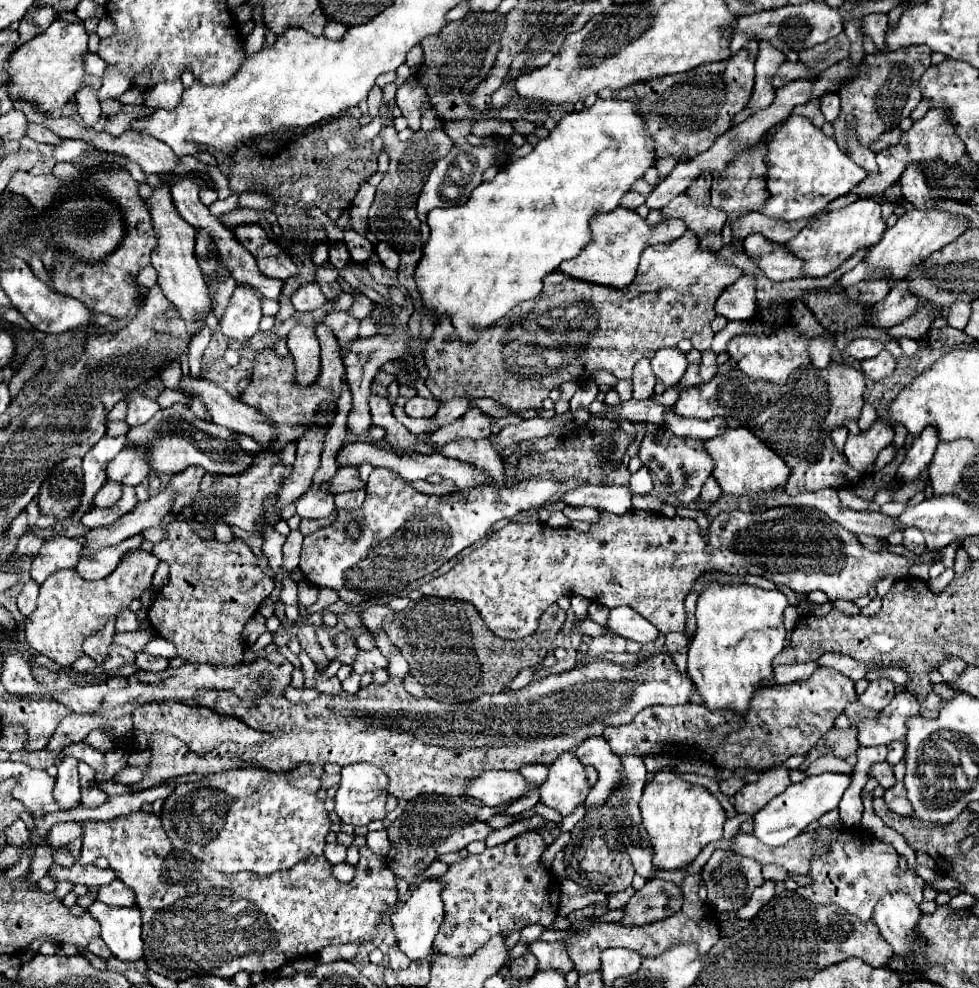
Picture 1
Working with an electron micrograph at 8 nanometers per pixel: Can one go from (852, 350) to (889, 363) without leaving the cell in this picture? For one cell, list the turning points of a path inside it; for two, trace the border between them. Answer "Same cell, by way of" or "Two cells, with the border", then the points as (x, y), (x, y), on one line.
Two cells, with the border (857, 364), (868, 359), (873, 359), (874, 357), (876, 357), (876, 355), (879, 355), (883, 350), (885, 350)

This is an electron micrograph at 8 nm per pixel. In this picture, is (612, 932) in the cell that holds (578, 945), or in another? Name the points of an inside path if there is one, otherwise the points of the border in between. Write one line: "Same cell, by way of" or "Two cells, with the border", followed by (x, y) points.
Same cell, by way of (596, 936)

